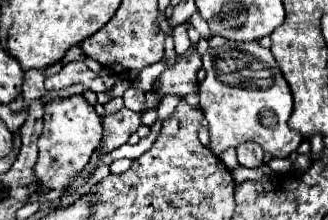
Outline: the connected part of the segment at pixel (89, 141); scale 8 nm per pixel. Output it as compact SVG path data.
M72 95L68 99L54 99L44 105L44 131L38 137L38 163L34 167L40 187L60 189L66 187L74 173L82 171L102 137L102 121L94 107L82 97Z

